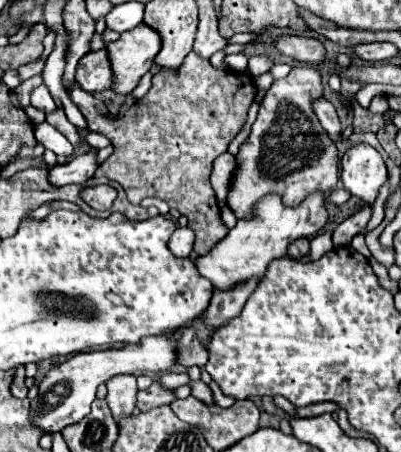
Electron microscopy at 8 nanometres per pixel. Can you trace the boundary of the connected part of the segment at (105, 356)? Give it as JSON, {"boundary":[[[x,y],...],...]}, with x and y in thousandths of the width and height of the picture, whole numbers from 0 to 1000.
{"boundary":[[[372,743],[352,752],[347,761],[317,761],[307,770],[272,770],[272,774],[242,774],[217,783],[187,783],[157,805],[142,805],[132,819],[117,823],[117,832],[97,850],[97,876],[77,885],[77,925],[82,938],[102,956],[152,956],[162,942],[202,934],[227,907],[227,889],[237,885],[242,854],[267,845],[272,836],[292,827],[337,827],[337,823],[406,823],[441,805],[436,796],[436,748],[406,748],[406,743]]]}

